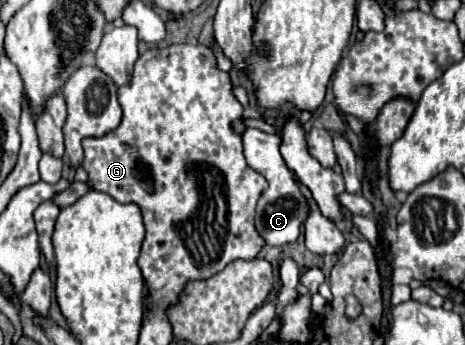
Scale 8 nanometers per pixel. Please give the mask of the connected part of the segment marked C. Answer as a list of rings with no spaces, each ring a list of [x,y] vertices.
[[[246,128],[244,136],[244,154],[248,160],[248,166],[254,168],[256,172],[260,172],[266,182],[268,188],[264,190],[264,194],[258,200],[258,208],[256,208],[256,230],[258,234],[264,238],[264,242],[268,246],[282,246],[288,242],[296,242],[300,236],[300,228],[304,226],[310,206],[306,202],[306,198],[302,196],[296,180],[292,178],[292,172],[288,170],[288,166],[284,166],[284,160],[280,156],[280,144],[282,138],[278,134],[266,134],[262,130],[254,130],[254,128]]]

